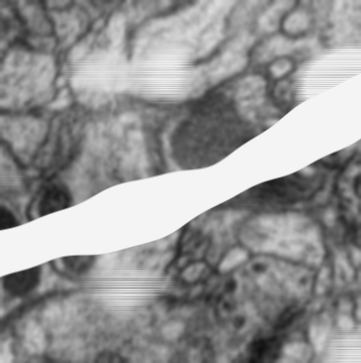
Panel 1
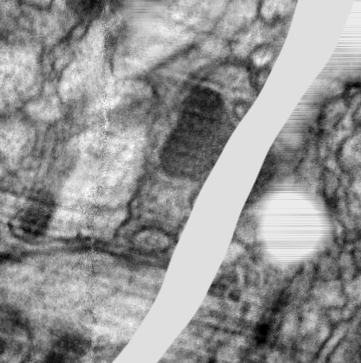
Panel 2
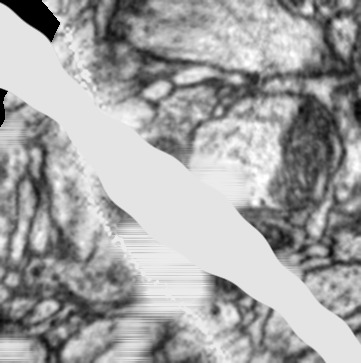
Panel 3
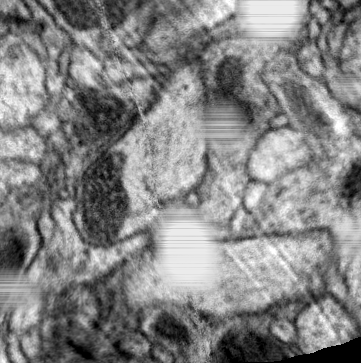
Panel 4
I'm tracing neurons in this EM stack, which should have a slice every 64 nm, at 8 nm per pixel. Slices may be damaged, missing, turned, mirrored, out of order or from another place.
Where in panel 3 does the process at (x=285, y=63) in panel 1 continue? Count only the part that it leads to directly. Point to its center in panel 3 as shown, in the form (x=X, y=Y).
(x=41, y=310)

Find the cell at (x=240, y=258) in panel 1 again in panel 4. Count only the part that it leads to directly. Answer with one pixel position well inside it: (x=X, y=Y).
(x=251, y=201)

